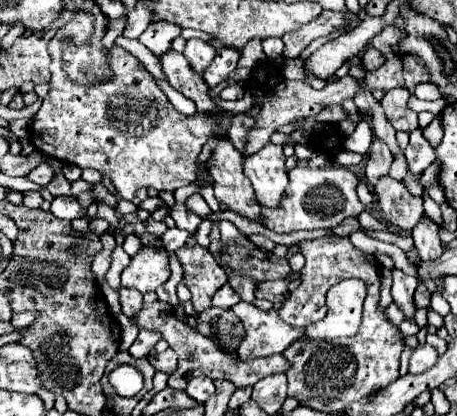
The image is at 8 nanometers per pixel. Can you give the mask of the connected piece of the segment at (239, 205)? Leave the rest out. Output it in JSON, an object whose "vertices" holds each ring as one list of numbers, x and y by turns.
{"vertices":[[220,142,210,156,210,170,214,170,214,194,216,200,228,210,238,212,240,216,260,222,262,208,254,198,254,188,242,172,244,156,230,146,230,142]]}

